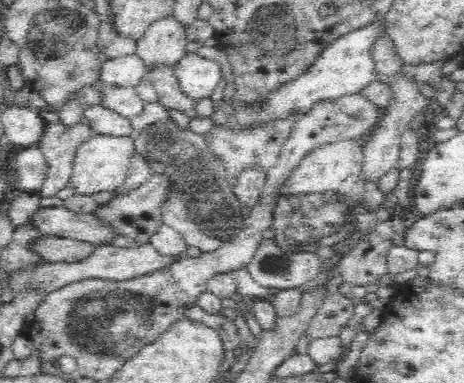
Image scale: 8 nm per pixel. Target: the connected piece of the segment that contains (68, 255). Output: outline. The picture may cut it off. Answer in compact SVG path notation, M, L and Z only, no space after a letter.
M48 235L33 244L33 249L37 250L48 263L68 264L86 260L94 254L96 247L97 245L91 242L56 235Z

